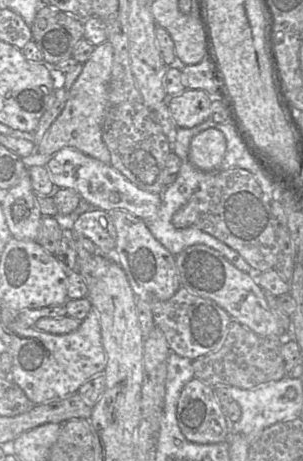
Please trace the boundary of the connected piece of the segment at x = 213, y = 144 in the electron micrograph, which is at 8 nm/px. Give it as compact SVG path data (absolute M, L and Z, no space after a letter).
M215 128L206 129L195 135L189 146L189 160L204 172L219 172L226 152L224 134Z

